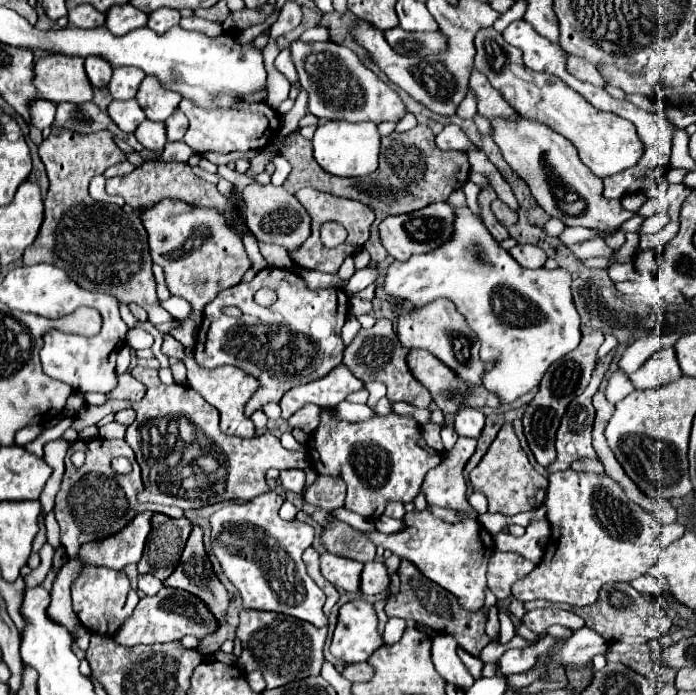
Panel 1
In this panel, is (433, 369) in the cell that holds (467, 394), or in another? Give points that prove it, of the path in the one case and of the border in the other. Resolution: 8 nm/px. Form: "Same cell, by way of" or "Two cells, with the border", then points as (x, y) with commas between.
Same cell, by way of (447, 386)

